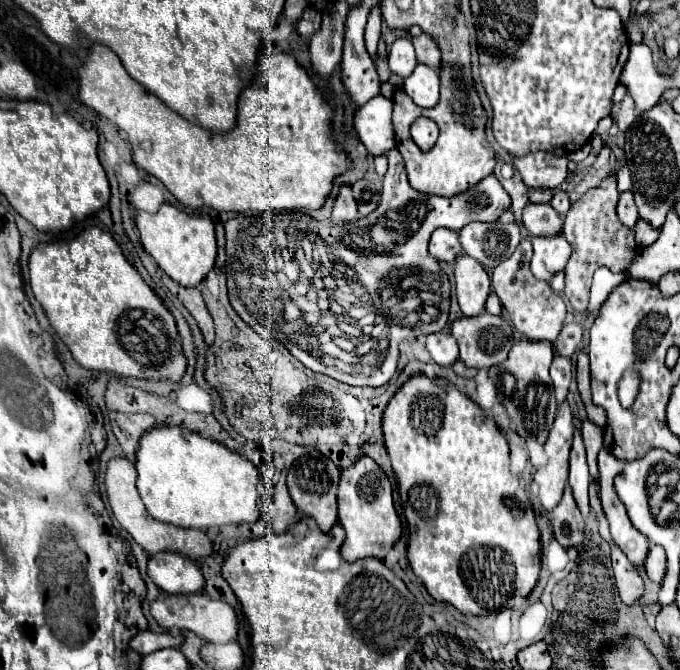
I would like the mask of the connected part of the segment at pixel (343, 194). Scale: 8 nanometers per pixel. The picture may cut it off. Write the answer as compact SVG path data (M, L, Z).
M342 184L340 192L338 192L336 200L334 200L334 208L332 208L330 220L334 224L340 224L340 222L356 220L356 218L358 218L358 210L356 210L356 200L352 196L352 190L350 190L350 186Z

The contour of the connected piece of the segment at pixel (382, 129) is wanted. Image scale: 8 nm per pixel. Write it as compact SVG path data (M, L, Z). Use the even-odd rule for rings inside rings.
M378 94L354 114L354 128L366 150L374 156L394 148L392 100Z

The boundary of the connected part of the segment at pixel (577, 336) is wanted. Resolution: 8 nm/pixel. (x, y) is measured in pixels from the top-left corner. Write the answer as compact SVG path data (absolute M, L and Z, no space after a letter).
M576 322L564 324L560 336L554 342L554 352L560 356L572 356L578 350L578 344L582 340L582 328Z

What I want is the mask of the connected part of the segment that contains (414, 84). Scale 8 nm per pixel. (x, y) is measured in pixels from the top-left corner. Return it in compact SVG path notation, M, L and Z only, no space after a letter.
M418 64L404 82L404 92L422 108L432 108L438 100L440 76L426 64Z

